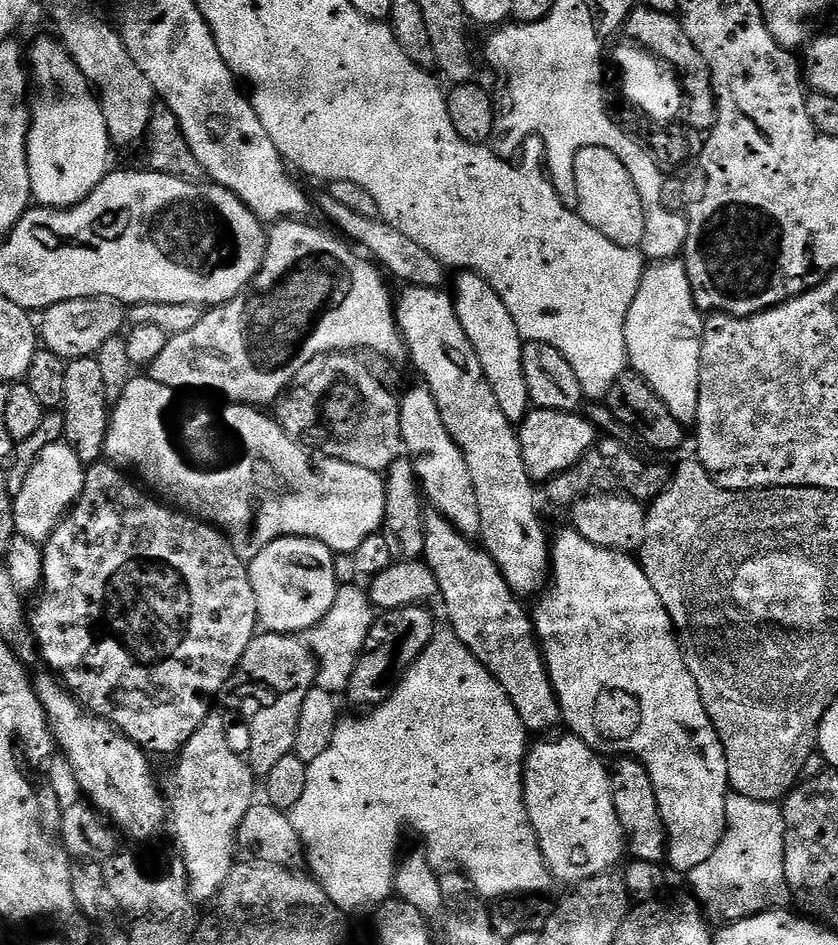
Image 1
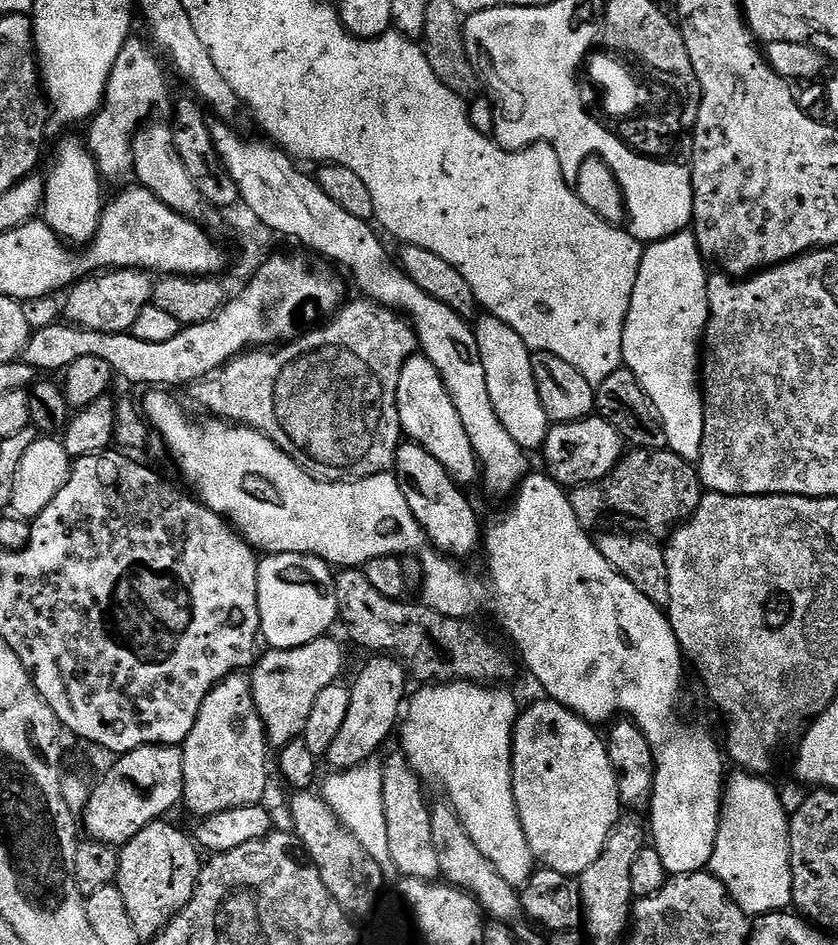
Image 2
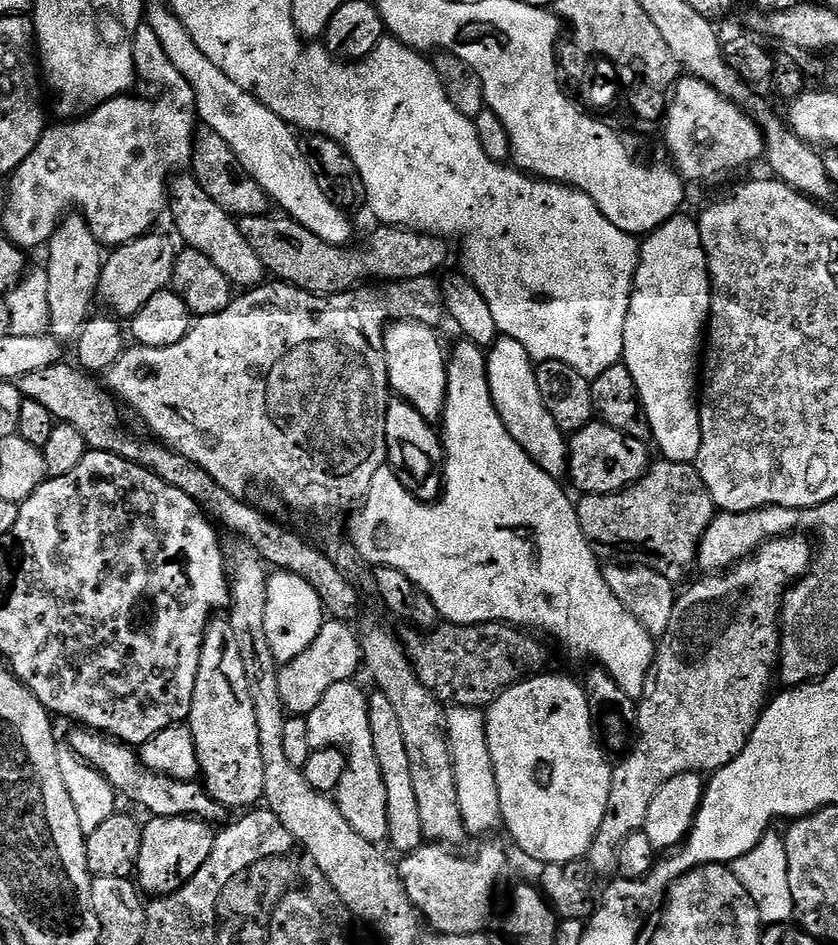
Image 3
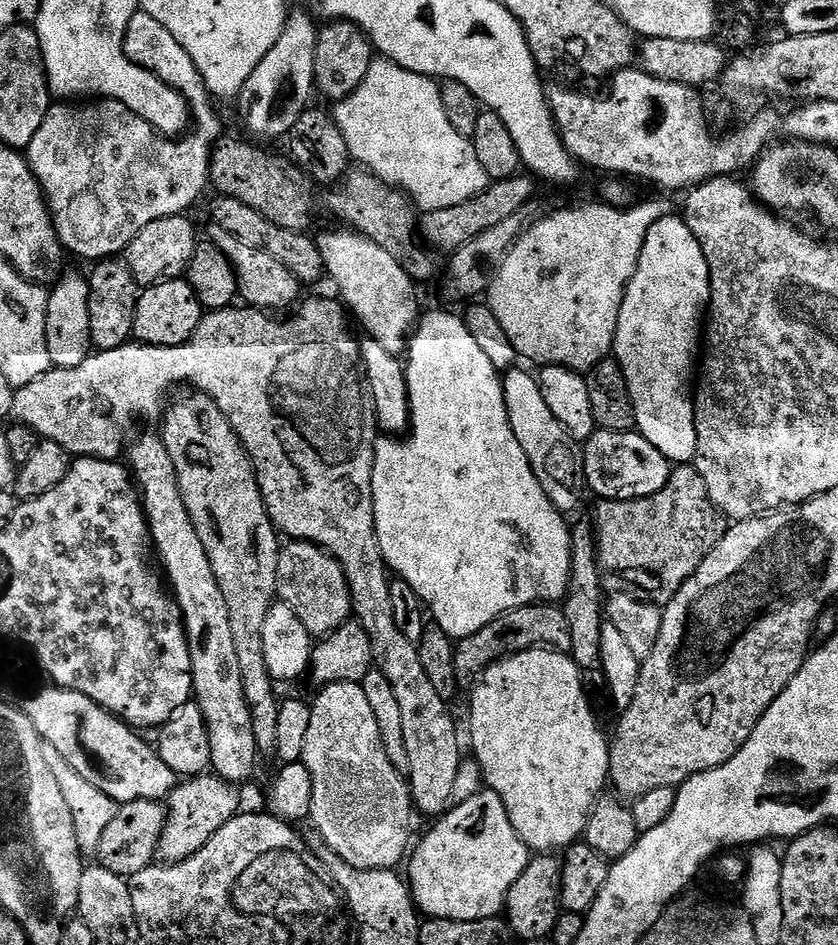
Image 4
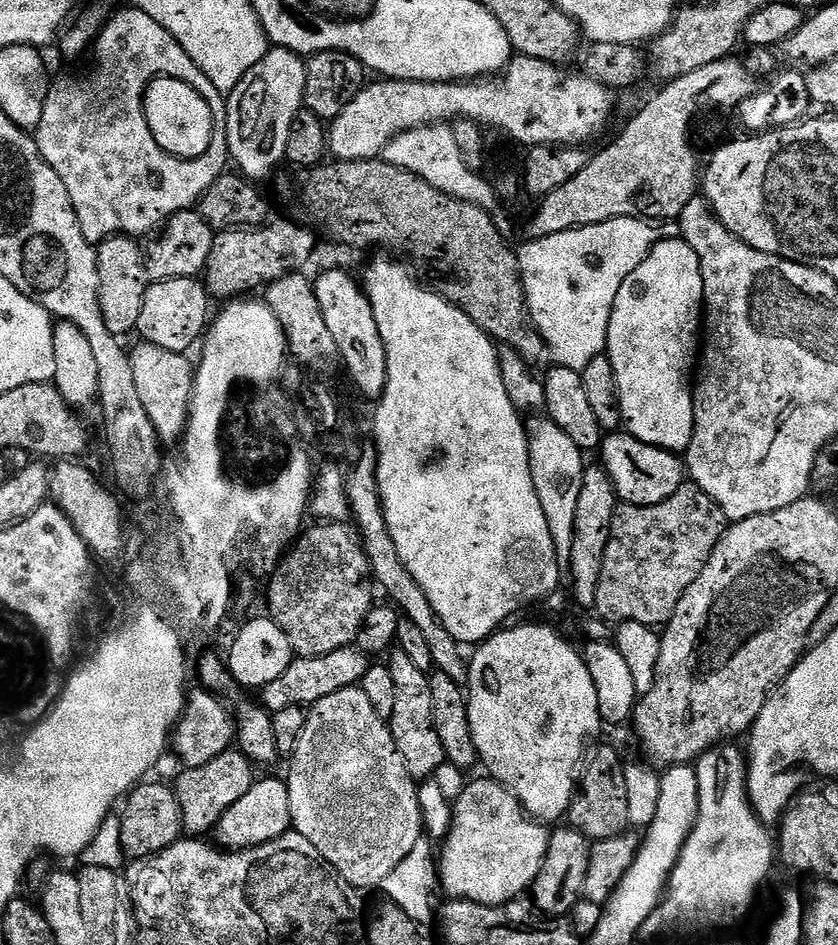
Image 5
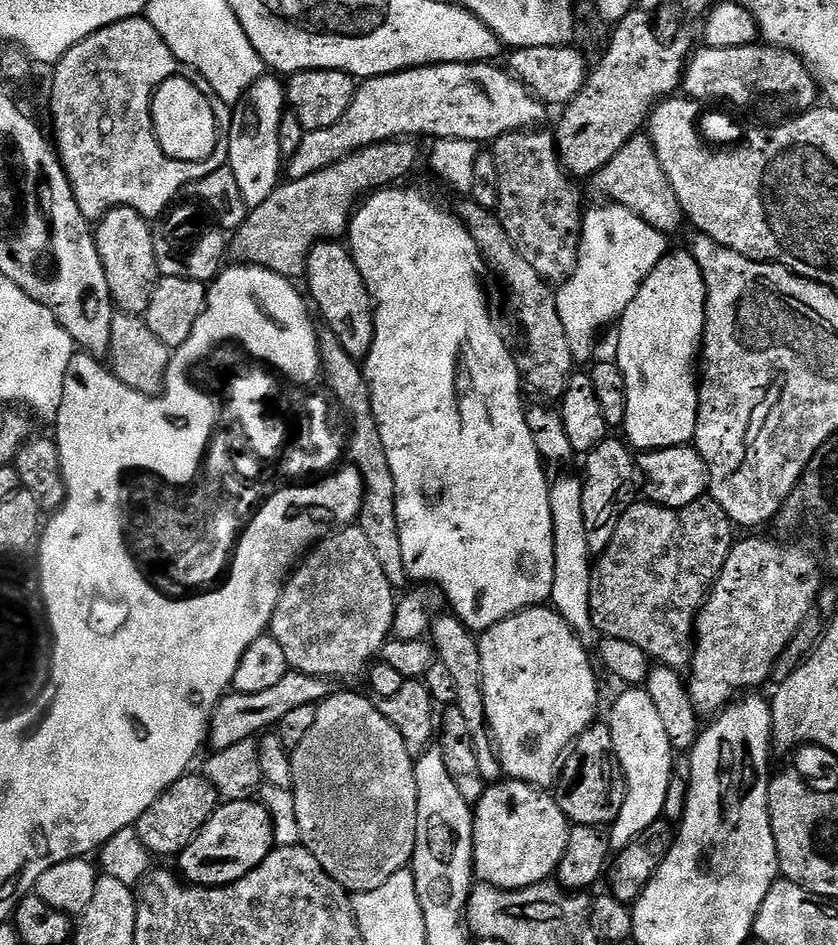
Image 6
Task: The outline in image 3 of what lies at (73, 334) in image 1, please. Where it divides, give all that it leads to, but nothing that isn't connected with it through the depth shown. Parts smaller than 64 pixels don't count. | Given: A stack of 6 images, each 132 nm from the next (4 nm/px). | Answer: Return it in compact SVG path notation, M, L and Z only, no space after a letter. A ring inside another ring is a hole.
M156 235L141 236L139 240L121 244L107 253L100 269L98 300L109 308L105 308L109 313L120 318L134 317L142 306L146 306L146 302L150 302L150 298L154 298L154 294L165 291L171 285L178 248L166 237Z

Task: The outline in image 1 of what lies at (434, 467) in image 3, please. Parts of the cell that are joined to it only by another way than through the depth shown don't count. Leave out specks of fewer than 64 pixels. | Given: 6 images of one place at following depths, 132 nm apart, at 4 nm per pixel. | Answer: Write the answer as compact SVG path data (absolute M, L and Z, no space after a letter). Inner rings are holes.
M428 510L424 513L424 537L426 538L426 546L424 547L423 561L434 574L436 579L436 586L438 589L439 599L444 599L444 612L448 615L450 623L450 630L459 640L470 650L470 654L474 654L474 658L478 658L478 662L482 662L487 668L491 676L497 680L502 686L502 690L506 690L506 694L510 698L510 702L514 702L514 710L518 710L518 718L522 718L525 728L529 733L536 734L536 732L544 732L540 734L548 734L551 728L561 727L562 717L560 714L560 703L556 697L554 686L548 677L548 667L544 665L544 653L541 645L536 639L536 630L532 623L532 617L529 609L524 609L521 597L517 596L512 591L512 587L506 582L506 578L502 578L502 574L498 570L498 566L494 562L494 558L490 558L490 554L485 552L483 547L475 539L463 536L462 533L453 526L451 522L441 512L435 510Z

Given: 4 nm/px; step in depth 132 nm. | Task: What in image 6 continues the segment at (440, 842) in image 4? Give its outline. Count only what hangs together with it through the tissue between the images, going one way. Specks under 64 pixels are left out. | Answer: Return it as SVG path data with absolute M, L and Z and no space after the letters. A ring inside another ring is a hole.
M501 779L487 785L482 798L474 806L472 814L474 826L474 854L472 866L477 881L495 888L529 888L535 884L545 883L555 873L562 862L562 854L566 854L566 846L570 842L572 828L562 814L562 806L558 806L555 795L543 788L535 788L521 780Z

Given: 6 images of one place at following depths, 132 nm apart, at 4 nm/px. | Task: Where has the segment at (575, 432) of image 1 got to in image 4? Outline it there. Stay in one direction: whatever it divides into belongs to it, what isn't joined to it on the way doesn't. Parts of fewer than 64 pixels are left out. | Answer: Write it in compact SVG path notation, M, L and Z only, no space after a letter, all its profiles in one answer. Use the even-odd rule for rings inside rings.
M598 430L583 441L584 482L589 493L600 500L637 500L658 494L670 478L673 465L639 432L606 432Z

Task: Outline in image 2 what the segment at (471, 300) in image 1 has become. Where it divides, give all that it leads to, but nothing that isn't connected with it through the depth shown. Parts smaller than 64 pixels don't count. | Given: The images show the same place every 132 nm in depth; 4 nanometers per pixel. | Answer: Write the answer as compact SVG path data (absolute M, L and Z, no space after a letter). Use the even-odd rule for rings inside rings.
M484 314L474 324L479 356L486 373L486 390L490 394L490 402L494 402L494 414L498 414L498 422L506 426L510 438L518 442L526 450L543 449L544 439L550 427L546 410L542 410L542 398L538 398L538 386L534 382L532 355L518 332L498 318Z

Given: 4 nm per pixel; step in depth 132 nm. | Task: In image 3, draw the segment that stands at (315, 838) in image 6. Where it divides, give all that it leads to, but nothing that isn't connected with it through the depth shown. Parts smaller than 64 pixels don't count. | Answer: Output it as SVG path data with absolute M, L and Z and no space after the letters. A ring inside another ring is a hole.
M352 680L338 682L330 686L330 690L326 690L322 702L314 706L306 719L310 726L310 746L313 750L338 748L348 757L348 769L344 771L343 782L334 793L342 818L346 818L346 822L350 822L350 826L354 826L354 830L358 830L362 838L373 842L387 841L386 782L380 780L378 758L374 754L366 692ZM359 780L364 784L356 784Z

